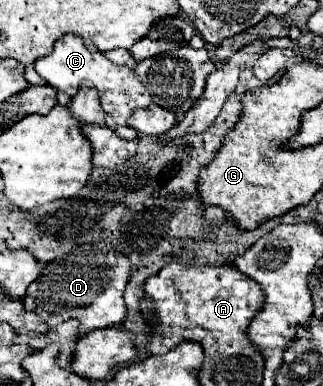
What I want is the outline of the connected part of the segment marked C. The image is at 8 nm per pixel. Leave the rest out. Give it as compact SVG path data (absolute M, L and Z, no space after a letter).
M67 34L61 40L57 40L53 52L35 62L35 70L41 78L49 82L49 86L67 92L69 96L73 96L79 90L81 82L91 82L99 92L103 110L119 126L127 124L131 112L135 112L137 108L147 108L151 104L151 96L147 94L143 82L139 82L139 76L135 74L133 68L113 64L101 50L95 50L95 46L89 40L83 40L73 34Z

